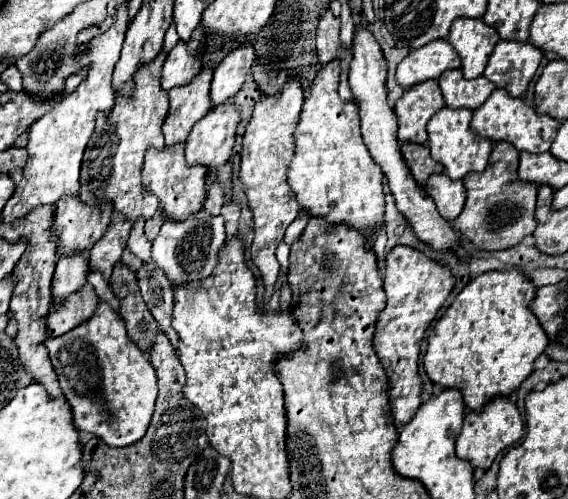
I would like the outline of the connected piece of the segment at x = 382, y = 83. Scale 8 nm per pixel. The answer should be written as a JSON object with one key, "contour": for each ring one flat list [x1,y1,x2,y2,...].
{"contour":[[358,23,356,35,354,35,354,45,352,45,352,53,354,59,350,63,350,89,354,93,354,99,360,107,360,121,362,121,362,137,366,147,370,149,372,159,382,167,390,191,396,199,396,207,400,213,404,213,404,217,408,217,414,233,418,235,418,239,430,243,434,249,444,251,444,249,452,249,452,245,460,239,460,235,456,231,452,231,452,227,448,225,446,219,440,217,432,197,414,181,402,153,400,153,400,143,396,137,396,129,398,129,398,117,394,113,394,109,388,105,388,91,386,91,386,59,380,51,380,45,376,43,376,39,372,37,370,31,366,31,362,27,362,23]]}

